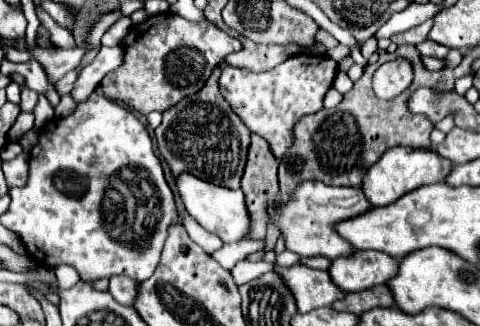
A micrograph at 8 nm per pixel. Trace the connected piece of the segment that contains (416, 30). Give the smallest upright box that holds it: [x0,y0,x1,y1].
[391,19,433,45]

